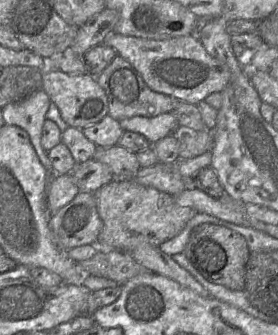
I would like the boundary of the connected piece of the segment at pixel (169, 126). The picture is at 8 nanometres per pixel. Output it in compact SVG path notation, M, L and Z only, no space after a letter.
M173 112L154 117L134 116L119 121L124 131L134 131L143 135L151 144L173 134L178 126Z

